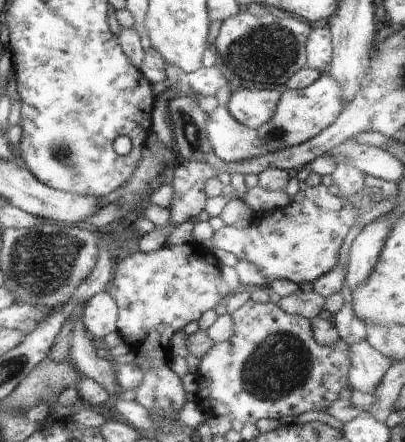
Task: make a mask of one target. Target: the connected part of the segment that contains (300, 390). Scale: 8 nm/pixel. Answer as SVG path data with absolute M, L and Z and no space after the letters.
M249 299L237 311L234 311L231 315L233 324L233 335L226 339L224 342L217 342L213 344L213 347L207 351L207 353L201 358L199 369L195 374L199 385L199 392L195 396L194 400L203 408L208 416L225 415L231 421L233 419L239 419L245 423L257 423L261 418L269 419L283 419L283 417L297 417L305 411L327 411L327 407L333 403L336 399L339 399L339 393L341 389L349 385L348 383L348 371L350 368L350 357L348 356L348 344L345 341L337 341L332 347L319 345L314 338L312 330L312 323L310 319L297 314L288 314L283 311L279 304L273 302L254 302Z

